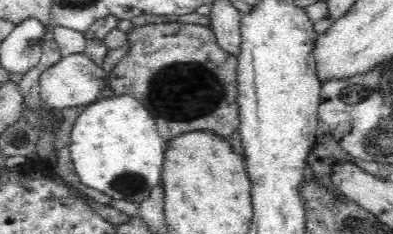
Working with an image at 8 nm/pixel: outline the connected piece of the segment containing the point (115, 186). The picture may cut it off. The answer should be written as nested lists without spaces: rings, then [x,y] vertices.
[[[115,95],[85,106],[72,127],[68,149],[79,180],[112,200],[144,202],[159,184],[166,157],[153,115],[133,95]]]

